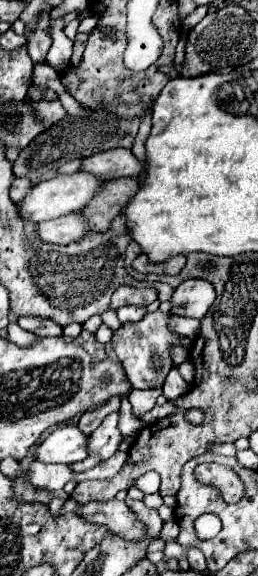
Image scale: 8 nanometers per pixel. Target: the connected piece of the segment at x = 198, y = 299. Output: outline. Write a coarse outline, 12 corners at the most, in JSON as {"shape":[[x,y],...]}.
{"shape":[[188,279],[172,295],[172,315],[202,319],[210,281]]}

